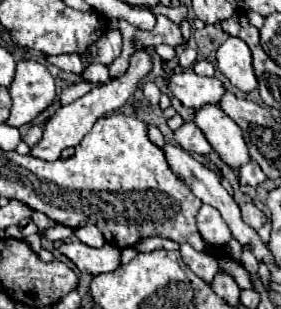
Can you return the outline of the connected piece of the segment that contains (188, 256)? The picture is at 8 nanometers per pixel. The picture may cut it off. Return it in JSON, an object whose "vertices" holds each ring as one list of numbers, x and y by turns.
{"vertices":[[181,248,181,258,183,262,201,278,205,280,207,284,213,280,213,276,217,274,219,266,217,266,217,260,213,256,209,256,207,252,195,252,195,250,187,250,187,248]]}

